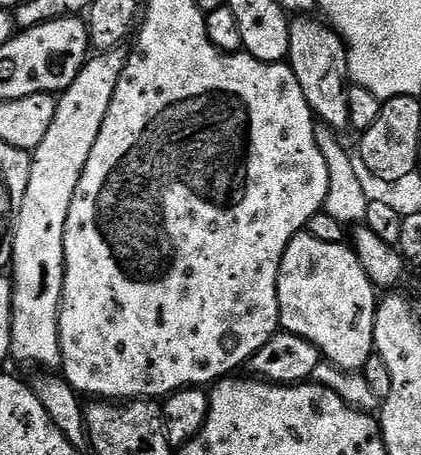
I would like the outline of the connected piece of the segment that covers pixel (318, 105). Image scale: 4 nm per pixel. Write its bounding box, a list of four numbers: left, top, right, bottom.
[286,17,350,133]

